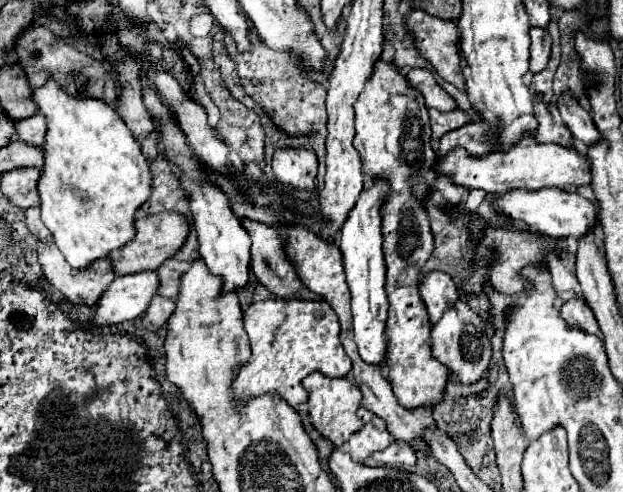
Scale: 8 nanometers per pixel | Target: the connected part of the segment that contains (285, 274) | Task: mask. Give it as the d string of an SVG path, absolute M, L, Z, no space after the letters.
M242 220L244 230L252 238L252 272L256 274L258 282L266 286L274 296L278 298L310 298L310 300L320 300L314 292L308 292L304 284L300 284L300 278L296 272L292 272L292 264L288 264L288 256L284 256L284 244L280 236L276 234L276 228L254 222L254 220Z

